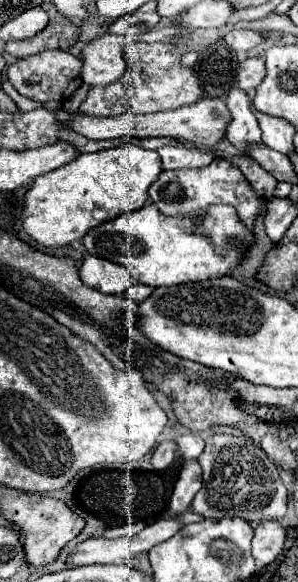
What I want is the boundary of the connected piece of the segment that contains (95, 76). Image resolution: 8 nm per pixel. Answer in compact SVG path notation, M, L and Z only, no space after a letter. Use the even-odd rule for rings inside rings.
M103 34L93 38L79 54L83 62L81 68L83 82L89 86L99 86L119 80L127 66L123 60L123 48L131 40L133 38L115 34Z

